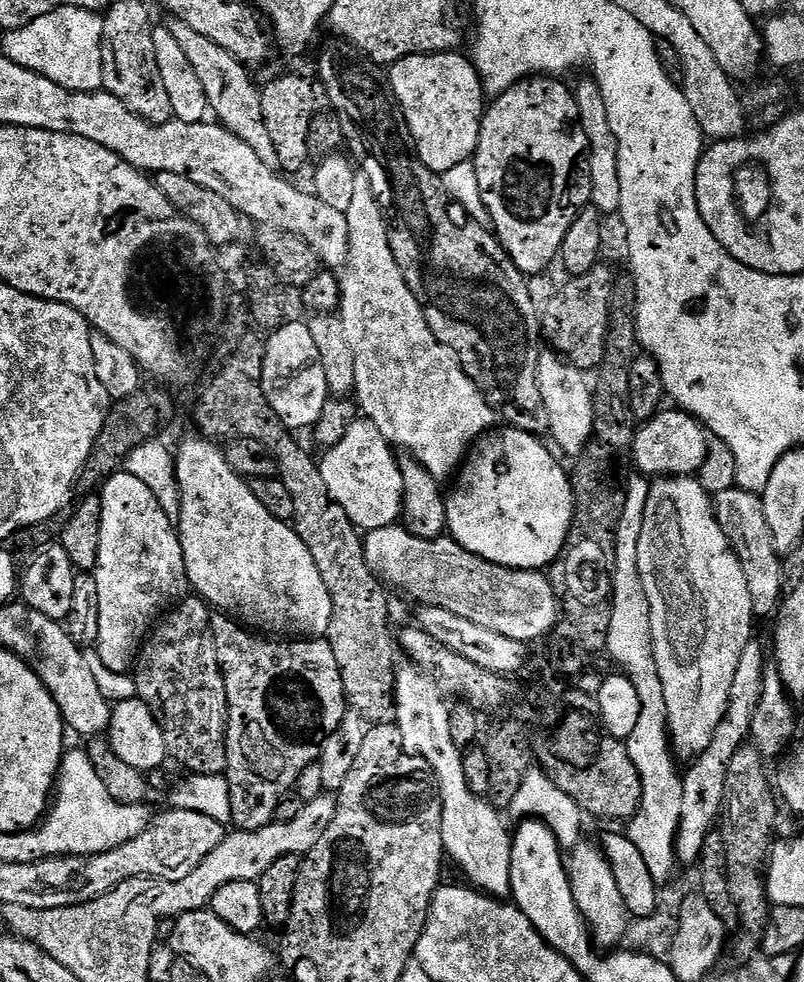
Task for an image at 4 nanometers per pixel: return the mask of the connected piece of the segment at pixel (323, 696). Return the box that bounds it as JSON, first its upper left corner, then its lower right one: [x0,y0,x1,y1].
[212,614,349,832]

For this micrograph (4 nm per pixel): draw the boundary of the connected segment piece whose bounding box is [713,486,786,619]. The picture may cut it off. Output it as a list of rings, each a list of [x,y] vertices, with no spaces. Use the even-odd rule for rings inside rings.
[[[735,486],[716,494],[713,508],[720,527],[736,551],[736,556],[743,562],[753,615],[757,619],[771,613],[773,615],[779,609],[783,597],[786,572],[781,555],[773,544],[770,528],[766,526],[763,499],[755,492],[748,492],[744,488]]]

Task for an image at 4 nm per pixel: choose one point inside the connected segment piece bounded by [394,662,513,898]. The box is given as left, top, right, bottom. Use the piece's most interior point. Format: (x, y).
(474, 835)

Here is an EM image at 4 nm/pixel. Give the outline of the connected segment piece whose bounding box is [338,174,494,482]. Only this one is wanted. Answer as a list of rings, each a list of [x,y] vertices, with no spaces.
[[[357,175],[354,182],[354,195],[350,202],[350,210],[346,215],[348,217],[348,225],[350,226],[350,254],[348,255],[347,268],[343,269],[338,276],[340,281],[340,310],[338,318],[342,322],[342,330],[346,330],[346,339],[350,341],[350,350],[354,354],[354,382],[356,383],[354,399],[359,411],[370,422],[374,422],[374,426],[378,426],[378,430],[382,430],[382,434],[388,440],[389,444],[395,446],[397,449],[404,448],[400,450],[403,450],[413,460],[420,463],[430,475],[436,477],[441,482],[447,481],[447,476],[450,475],[449,477],[451,477],[463,465],[476,441],[493,427],[492,416],[494,420],[494,409],[489,400],[484,396],[484,393],[481,392],[480,387],[464,373],[462,366],[456,361],[456,355],[442,342],[438,342],[438,338],[430,330],[430,326],[424,317],[424,307],[420,305],[420,299],[410,290],[410,286],[406,282],[406,278],[402,274],[398,262],[390,250],[390,242],[388,241],[390,224],[386,219],[385,209],[377,197],[376,191],[372,189],[372,184],[369,182],[367,175]]]

